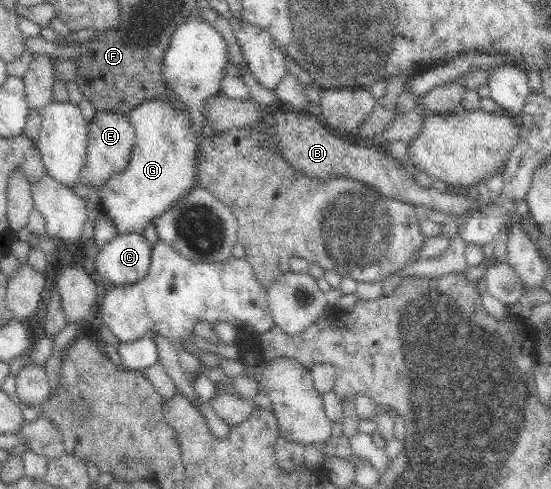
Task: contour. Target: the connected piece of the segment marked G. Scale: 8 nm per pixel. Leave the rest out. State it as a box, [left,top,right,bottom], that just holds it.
[96,98,197,234]

